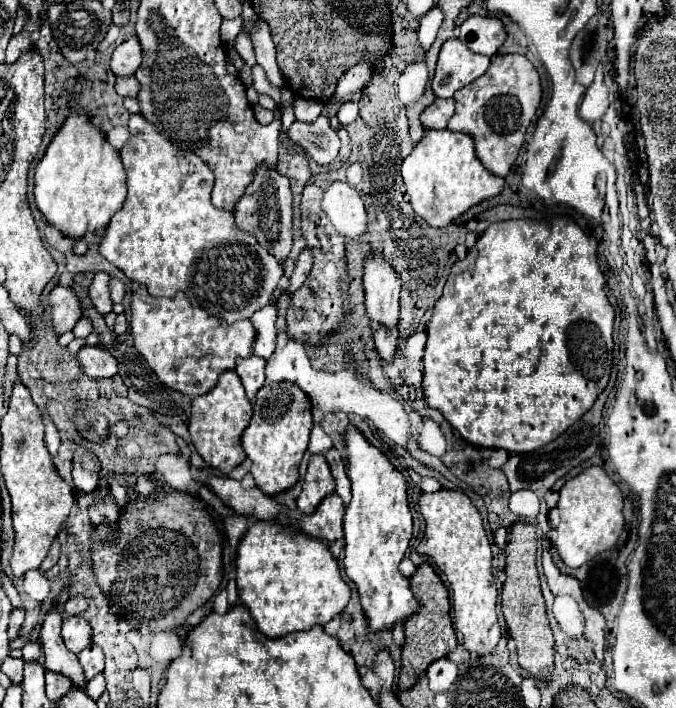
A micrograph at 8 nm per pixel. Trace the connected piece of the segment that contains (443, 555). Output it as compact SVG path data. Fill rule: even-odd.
M448 489L424 493L420 497L420 511L426 519L426 533L416 551L430 555L452 587L452 615L456 629L462 633L462 645L474 655L488 655L494 651L500 639L500 627L496 617L492 551L482 527L482 517L476 505L464 493Z

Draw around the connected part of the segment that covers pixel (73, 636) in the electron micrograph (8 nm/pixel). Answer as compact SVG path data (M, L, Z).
M68 615L62 619L62 639L72 653L80 653L90 643L92 629L80 615Z

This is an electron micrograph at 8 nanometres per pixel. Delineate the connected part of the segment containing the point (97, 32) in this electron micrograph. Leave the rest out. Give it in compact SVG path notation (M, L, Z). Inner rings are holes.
M74 1L74 3L52 3L46 9L46 19L52 29L52 37L58 43L62 55L70 63L84 61L90 53L96 51L98 43L108 31L108 25L112 23L112 13L104 11L100 1Z

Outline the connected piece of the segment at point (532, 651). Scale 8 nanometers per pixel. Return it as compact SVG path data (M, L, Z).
M514 523L512 535L506 545L506 583L502 591L502 613L508 625L508 635L516 641L518 663L532 677L550 681L554 671L554 635L548 625L546 607L536 571L536 531L528 523Z

